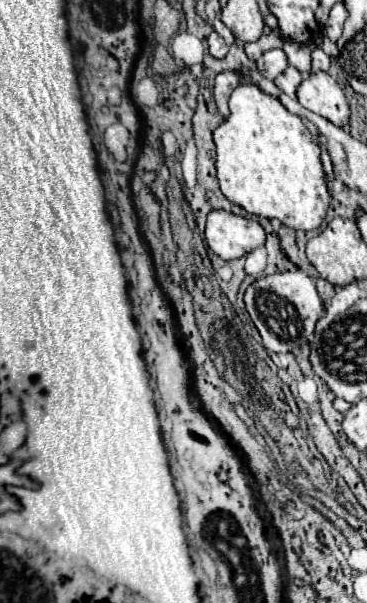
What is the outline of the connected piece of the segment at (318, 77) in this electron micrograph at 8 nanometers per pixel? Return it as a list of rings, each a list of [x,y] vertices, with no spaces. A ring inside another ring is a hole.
[[[310,72],[296,90],[298,102],[336,126],[346,126],[350,106],[340,84],[326,72]]]

